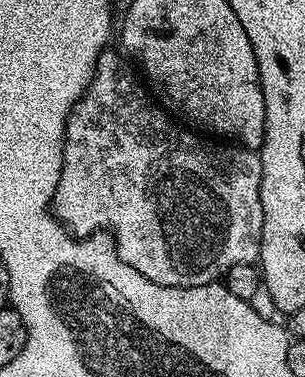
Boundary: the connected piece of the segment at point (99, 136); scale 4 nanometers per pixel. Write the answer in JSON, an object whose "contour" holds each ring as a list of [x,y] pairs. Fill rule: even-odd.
{"contour":[[[107,51],[98,56],[94,78],[90,80],[89,87],[74,104],[70,111],[70,118],[66,120],[66,139],[62,146],[62,174],[52,202],[54,216],[66,226],[70,234],[79,239],[91,237],[93,233],[109,231],[113,236],[114,248],[118,250],[120,260],[128,263],[128,267],[140,271],[144,279],[152,283],[160,283],[164,287],[212,285],[219,279],[225,278],[227,271],[236,267],[236,263],[255,264],[262,251],[262,228],[264,227],[264,211],[260,203],[261,156],[255,150],[237,143],[219,143],[217,140],[207,139],[183,127],[151,96],[147,86],[140,80],[139,74],[132,68],[131,62],[121,52],[118,53]]]}

